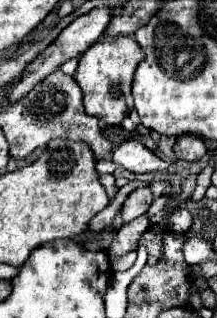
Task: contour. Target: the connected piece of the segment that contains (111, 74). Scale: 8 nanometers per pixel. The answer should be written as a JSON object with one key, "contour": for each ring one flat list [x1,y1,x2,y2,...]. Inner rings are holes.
{"contour":[[132,35,118,37,114,41,98,41,96,45,88,47,80,61,78,61,78,71,74,75,76,83,82,89,84,95,84,111,86,115,104,119,106,125,116,127,122,125,122,119,130,115,134,109,132,103,132,77,138,67,138,63,144,59,144,51,138,47,136,39]]}

